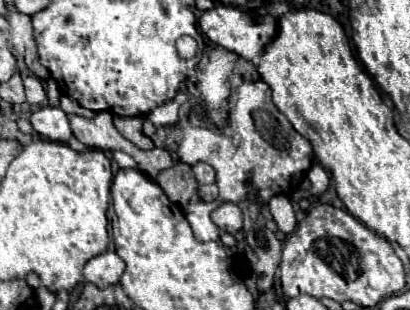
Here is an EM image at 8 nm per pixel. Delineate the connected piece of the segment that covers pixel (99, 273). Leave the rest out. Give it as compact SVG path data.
M105 251L97 257L93 257L85 265L85 281L93 283L99 289L105 289L109 285L119 283L123 271L125 271L125 265L119 259L119 255L115 251Z

